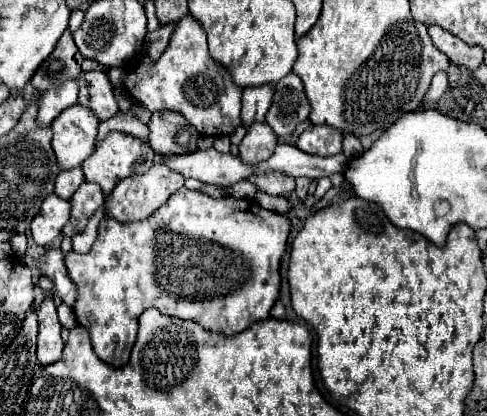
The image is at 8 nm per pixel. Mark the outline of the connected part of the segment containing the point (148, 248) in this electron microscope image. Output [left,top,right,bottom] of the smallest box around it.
[66,188,290,366]

